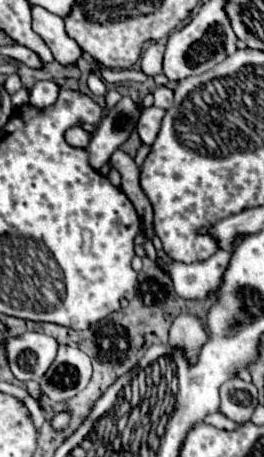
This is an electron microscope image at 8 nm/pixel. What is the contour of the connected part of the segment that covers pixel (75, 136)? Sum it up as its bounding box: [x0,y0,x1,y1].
[66,128,90,148]

